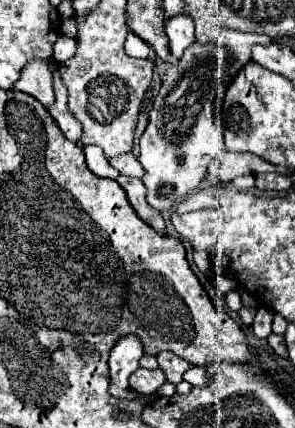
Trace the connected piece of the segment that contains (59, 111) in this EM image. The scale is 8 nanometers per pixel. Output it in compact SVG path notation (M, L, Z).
M54 69L54 93L56 93L56 103L52 107L48 107L50 115L56 119L58 127L62 129L64 137L68 141L74 141L78 143L80 141L80 135L82 135L82 127L80 123L72 117L72 113L66 109L66 87L60 79L60 73L58 69Z

